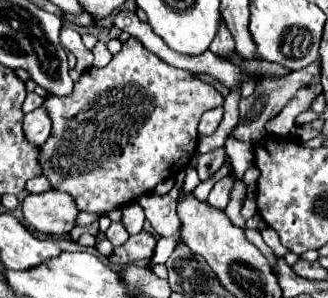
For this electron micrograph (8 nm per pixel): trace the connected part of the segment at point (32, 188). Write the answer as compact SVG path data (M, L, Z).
M35 176L35 178L29 180L27 186L25 186L27 192L45 192L45 190L49 190L49 188L51 188L51 186L49 186L49 182L47 182L43 176Z

